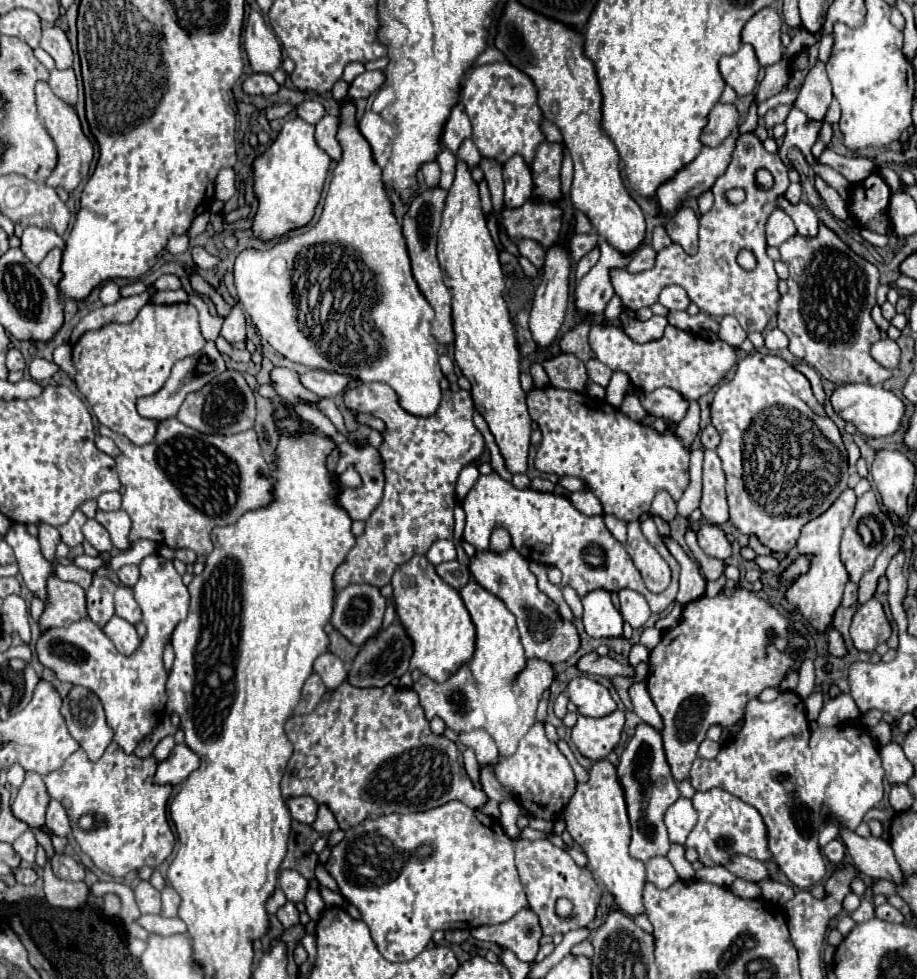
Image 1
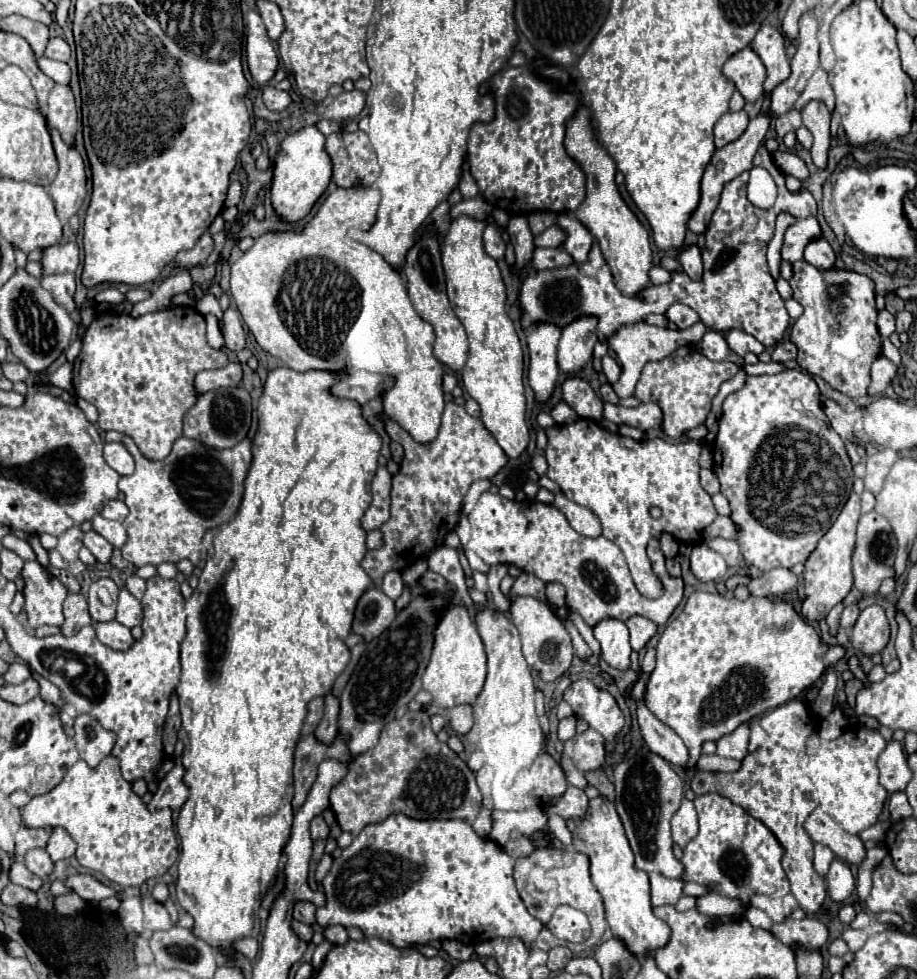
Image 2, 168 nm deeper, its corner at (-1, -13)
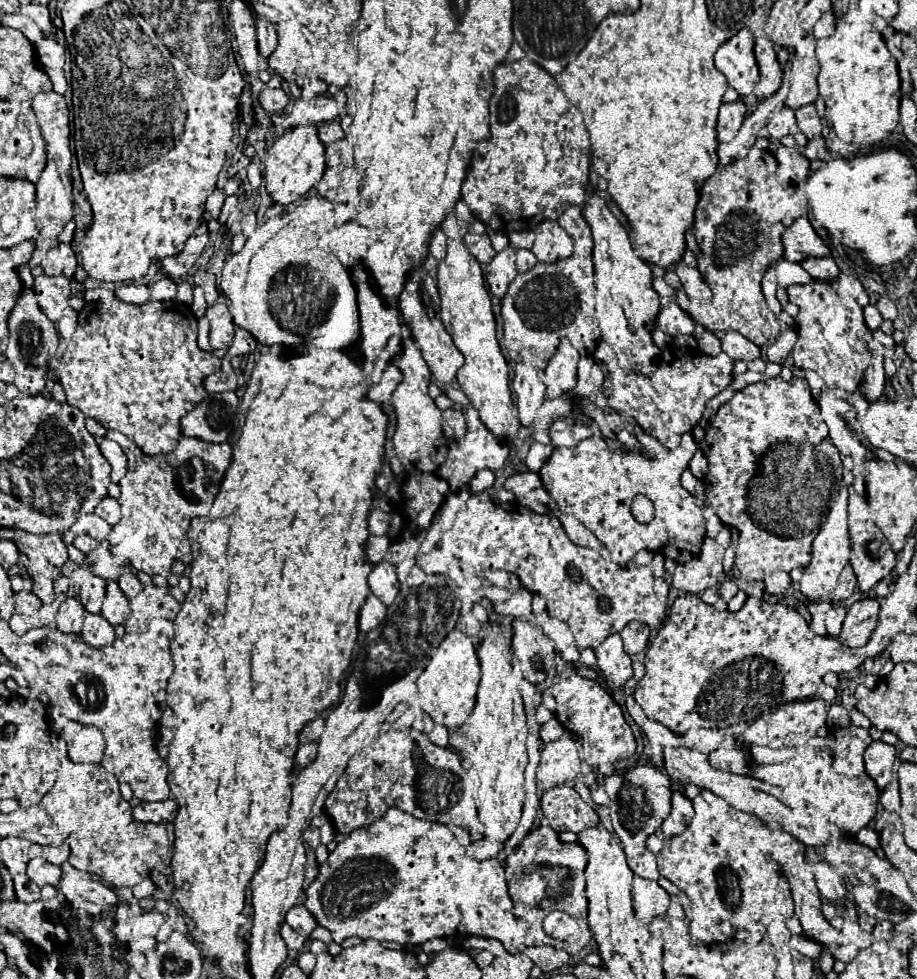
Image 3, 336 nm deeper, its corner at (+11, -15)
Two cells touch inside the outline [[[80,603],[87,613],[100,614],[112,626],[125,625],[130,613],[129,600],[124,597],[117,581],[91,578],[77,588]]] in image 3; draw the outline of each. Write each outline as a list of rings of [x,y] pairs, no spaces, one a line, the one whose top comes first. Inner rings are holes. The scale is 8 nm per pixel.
[[[99,577],[91,578],[82,586],[77,588],[80,603],[84,606],[87,613],[99,614],[106,596],[107,582]]]
[[[107,581],[106,596],[100,615],[112,626],[125,625],[130,613],[129,600],[124,597],[117,581]]]

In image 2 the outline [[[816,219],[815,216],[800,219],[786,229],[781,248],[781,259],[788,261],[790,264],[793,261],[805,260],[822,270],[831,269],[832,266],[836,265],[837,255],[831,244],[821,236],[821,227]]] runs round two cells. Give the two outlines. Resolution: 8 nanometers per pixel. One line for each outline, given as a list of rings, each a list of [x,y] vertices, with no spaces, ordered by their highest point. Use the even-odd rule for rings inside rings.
[[[815,216],[797,220],[784,233],[781,259],[788,261],[803,260],[804,248],[812,238],[821,237],[820,224]]]
[[[821,236],[812,238],[805,245],[803,260],[815,265],[818,269],[827,270],[836,265],[837,255],[832,249],[831,244]]]

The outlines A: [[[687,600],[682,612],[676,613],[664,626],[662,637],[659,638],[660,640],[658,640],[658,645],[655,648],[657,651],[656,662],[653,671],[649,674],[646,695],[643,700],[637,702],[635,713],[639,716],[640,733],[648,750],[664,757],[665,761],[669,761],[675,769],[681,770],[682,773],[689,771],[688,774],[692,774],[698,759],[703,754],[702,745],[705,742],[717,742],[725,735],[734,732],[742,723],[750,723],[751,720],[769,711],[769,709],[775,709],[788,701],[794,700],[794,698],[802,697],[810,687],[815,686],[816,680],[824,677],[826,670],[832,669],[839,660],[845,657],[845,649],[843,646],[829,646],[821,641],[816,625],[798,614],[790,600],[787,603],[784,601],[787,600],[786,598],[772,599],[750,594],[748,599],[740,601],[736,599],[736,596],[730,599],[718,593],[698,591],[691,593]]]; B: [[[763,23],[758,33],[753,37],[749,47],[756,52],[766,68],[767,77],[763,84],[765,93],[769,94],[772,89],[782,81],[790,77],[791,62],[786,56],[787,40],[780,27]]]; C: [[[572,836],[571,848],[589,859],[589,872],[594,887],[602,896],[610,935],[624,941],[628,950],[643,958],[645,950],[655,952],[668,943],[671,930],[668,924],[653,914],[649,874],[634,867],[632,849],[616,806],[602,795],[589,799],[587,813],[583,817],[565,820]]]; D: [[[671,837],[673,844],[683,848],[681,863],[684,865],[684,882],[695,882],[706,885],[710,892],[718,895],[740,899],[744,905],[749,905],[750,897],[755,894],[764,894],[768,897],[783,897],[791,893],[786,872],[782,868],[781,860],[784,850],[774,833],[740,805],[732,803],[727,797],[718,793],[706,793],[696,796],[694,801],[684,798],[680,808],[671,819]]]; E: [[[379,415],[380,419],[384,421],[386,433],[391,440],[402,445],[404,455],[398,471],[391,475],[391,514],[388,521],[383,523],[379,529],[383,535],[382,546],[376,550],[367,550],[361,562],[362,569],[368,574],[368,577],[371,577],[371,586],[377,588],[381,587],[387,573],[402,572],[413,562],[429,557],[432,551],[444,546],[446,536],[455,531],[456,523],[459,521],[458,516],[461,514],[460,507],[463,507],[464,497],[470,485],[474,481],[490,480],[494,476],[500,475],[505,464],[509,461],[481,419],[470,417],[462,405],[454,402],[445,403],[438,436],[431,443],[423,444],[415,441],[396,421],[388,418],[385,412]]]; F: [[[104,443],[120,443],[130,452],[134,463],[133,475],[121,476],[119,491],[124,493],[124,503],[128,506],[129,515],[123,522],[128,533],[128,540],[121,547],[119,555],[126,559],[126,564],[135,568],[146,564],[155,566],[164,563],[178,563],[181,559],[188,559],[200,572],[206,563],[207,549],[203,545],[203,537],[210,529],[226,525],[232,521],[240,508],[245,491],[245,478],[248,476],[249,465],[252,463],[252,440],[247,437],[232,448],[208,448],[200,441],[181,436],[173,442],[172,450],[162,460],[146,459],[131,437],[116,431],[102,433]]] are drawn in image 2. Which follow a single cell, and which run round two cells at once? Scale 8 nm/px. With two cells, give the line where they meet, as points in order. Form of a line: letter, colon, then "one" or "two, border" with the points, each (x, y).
A: two, border (643, 699), (643, 703), (679, 736), (687, 749), (687, 761), (681, 769)
B: one
C: one
D: two, border (693, 801), (698, 829), (683, 848)
E: one
F: one

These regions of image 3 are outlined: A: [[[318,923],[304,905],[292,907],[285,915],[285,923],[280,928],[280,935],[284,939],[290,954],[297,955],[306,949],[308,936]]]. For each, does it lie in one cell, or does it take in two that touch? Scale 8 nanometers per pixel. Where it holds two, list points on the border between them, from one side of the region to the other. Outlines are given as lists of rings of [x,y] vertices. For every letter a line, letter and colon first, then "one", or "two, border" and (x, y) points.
A: two, border (285, 923), (296, 931), (307, 938)

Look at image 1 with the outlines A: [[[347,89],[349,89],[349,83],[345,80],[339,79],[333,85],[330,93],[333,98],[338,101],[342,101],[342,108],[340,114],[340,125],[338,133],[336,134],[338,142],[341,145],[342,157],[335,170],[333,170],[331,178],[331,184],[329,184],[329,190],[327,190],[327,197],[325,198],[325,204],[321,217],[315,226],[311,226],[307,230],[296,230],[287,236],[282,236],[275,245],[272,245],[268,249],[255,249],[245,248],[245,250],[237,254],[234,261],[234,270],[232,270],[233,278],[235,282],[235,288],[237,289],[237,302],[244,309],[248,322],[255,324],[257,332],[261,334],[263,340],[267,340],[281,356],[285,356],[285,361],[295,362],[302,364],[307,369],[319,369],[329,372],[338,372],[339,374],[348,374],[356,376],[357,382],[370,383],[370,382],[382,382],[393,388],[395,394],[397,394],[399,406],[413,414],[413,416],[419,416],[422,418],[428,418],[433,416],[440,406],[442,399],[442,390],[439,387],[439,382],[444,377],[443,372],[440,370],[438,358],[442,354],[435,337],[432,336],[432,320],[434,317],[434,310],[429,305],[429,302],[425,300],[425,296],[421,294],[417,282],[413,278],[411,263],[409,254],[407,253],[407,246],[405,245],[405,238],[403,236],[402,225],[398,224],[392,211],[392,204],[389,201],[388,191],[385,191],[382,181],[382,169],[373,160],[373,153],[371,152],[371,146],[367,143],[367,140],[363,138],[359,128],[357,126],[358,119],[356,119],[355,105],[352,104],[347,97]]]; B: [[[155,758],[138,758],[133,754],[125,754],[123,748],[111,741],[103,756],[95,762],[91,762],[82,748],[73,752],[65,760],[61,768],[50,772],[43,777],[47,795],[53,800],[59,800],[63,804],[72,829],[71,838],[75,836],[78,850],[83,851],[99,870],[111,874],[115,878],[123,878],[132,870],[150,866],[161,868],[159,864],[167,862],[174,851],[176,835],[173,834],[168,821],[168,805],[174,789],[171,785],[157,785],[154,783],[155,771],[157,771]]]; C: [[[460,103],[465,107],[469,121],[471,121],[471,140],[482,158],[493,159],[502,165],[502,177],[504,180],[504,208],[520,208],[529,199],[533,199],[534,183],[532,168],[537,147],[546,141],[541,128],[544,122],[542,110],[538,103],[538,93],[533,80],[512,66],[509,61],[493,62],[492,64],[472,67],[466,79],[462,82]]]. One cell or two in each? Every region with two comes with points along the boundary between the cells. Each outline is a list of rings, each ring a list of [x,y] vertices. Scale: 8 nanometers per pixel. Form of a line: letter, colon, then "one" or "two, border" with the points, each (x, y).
A: one
B: one
C: two, border (501, 164), (505, 163), (513, 155), (518, 154), (529, 169)

